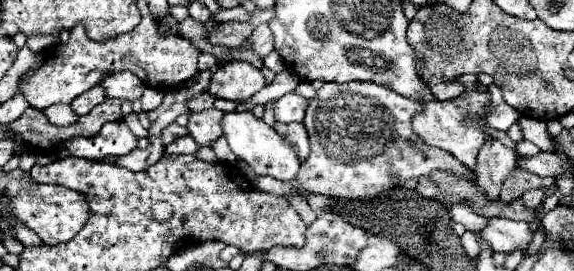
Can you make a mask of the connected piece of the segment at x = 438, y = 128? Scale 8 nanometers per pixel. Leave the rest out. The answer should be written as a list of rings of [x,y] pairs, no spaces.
[[[463,75],[459,77],[459,83],[465,87],[465,91],[457,97],[457,99],[449,99],[449,101],[433,101],[433,103],[421,103],[423,111],[415,113],[415,119],[411,119],[413,131],[427,143],[439,149],[449,151],[453,157],[457,157],[463,165],[467,165],[469,169],[475,167],[475,159],[477,159],[477,151],[483,145],[483,141],[489,137],[485,135],[481,129],[477,127],[463,127],[461,121],[467,113],[479,113],[485,119],[485,107],[489,103],[489,95],[485,91],[485,87],[479,85],[477,75]]]

